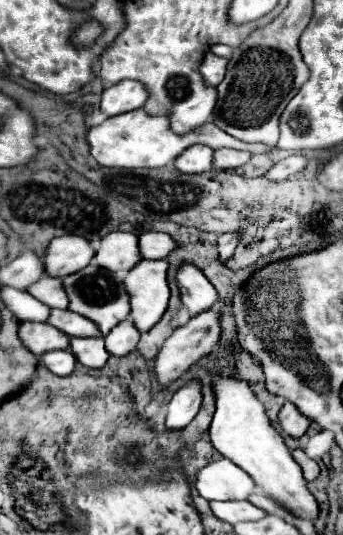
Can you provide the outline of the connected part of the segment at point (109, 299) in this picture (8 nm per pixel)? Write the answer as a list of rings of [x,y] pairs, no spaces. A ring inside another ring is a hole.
[[[88,264],[86,268],[62,278],[62,284],[64,284],[66,296],[70,300],[68,310],[82,314],[84,318],[98,324],[102,336],[106,336],[122,320],[126,320],[126,316],[130,312],[130,302],[128,302],[128,294],[124,290],[120,272],[114,274],[114,272],[108,272],[104,268],[98,268],[96,264]]]

